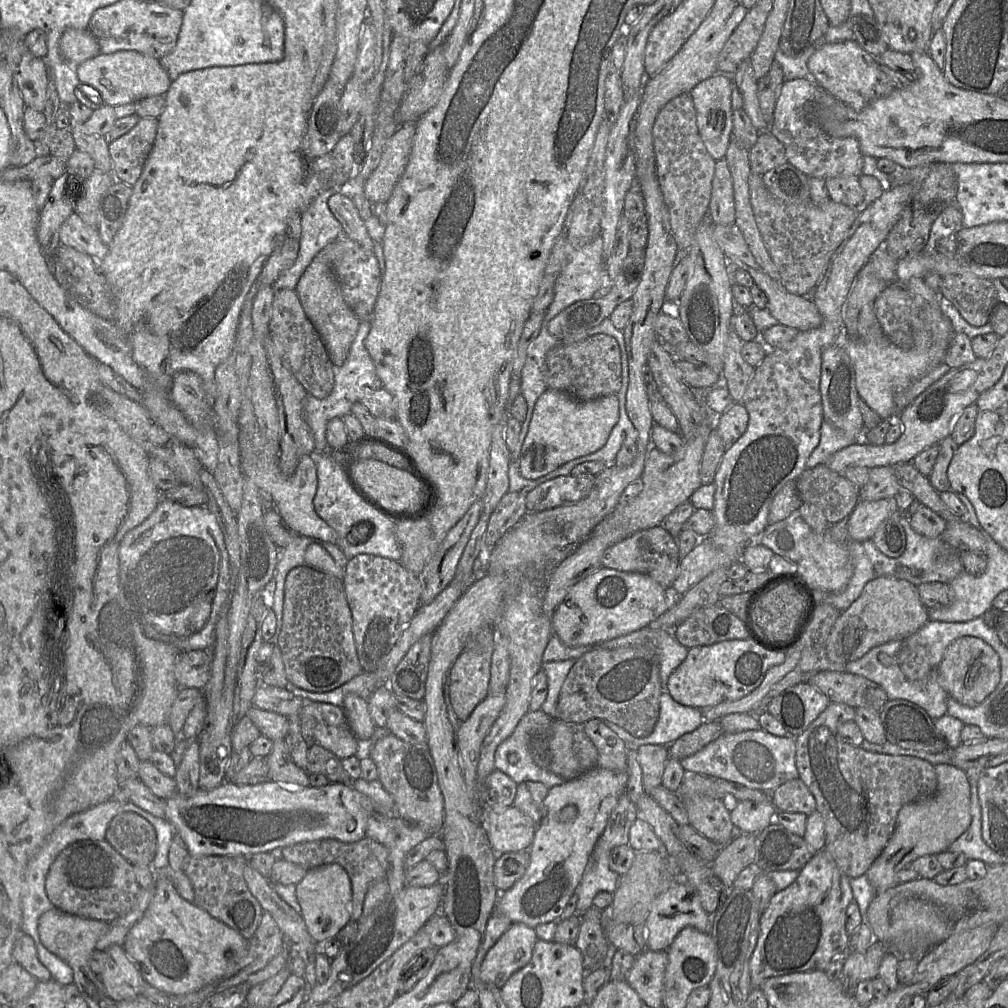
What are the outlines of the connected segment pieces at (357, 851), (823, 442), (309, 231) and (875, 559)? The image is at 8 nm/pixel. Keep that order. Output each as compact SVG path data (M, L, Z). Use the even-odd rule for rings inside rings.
M367 835L361 840L351 843L345 843L335 839L301 842L282 848L280 854L281 859L300 865L306 870L324 864L339 864L342 866L351 880L352 898L350 903L350 916L351 920L354 921L358 921L362 916L364 900L372 884L382 879L387 879L389 850Z
M824 421L821 427L819 444L809 456L806 469L825 463L831 455L843 448L853 444L864 444L866 430L870 429L866 429L863 425L862 431L859 433L848 433Z
M348 183L340 187L328 187L301 213L301 236L299 238L300 246L297 257L292 266L281 273L277 280L271 285L274 291L280 289L295 289L300 277L314 257L328 244L334 242L338 237L343 236L341 224L330 211L327 201L331 195L347 193L347 187Z
M901 517L900 522L906 532L906 547L900 557L890 558L886 556L876 548L873 541L870 539L862 543L865 553L871 561L877 576L893 576L899 579L907 580L915 586L919 586L928 582L941 582L944 584L950 584L958 576L958 571L935 570L935 551L936 545L940 544L940 537L928 538L918 534L911 527L910 518L908 517Z

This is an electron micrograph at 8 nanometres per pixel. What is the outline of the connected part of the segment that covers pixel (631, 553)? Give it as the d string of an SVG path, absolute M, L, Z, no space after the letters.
M661 525L655 526L627 537L608 548L601 562L602 568L647 575L664 589L671 590L678 576L680 565L678 542Z

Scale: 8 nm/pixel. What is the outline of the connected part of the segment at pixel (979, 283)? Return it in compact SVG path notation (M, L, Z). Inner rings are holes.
M972 273L941 276L939 293L973 326L987 324L994 307L999 303L992 280Z

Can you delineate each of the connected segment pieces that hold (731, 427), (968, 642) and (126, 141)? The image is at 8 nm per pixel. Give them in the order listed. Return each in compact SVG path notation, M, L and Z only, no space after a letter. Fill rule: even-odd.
M734 402L715 422L715 427L726 448L733 445L746 431L749 414L741 404Z
M963 636L952 641L934 671L936 681L947 695L969 707L980 704L993 692L1001 678L999 655L988 643L973 636Z
M140 118L126 134L109 142L109 153L115 181L133 186L139 179L153 147L158 119Z

